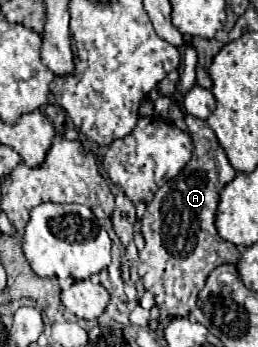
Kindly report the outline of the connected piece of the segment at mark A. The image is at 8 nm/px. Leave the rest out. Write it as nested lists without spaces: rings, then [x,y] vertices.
[[[185,115],[185,123],[195,145],[193,157],[177,177],[157,189],[153,201],[147,203],[141,229],[145,247],[139,251],[137,269],[145,289],[155,295],[161,325],[167,325],[175,317],[189,317],[193,305],[197,305],[207,275],[223,263],[237,265],[241,259],[241,251],[233,243],[221,239],[215,227],[219,193],[237,173],[215,133],[203,119]]]

